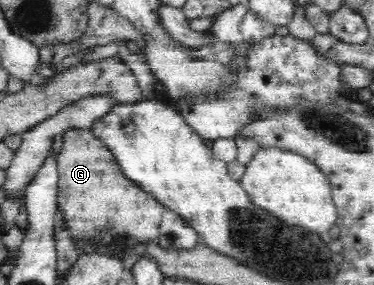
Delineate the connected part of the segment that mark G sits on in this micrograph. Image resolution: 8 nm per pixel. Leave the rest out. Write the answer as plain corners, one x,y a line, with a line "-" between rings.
67,125
56,162
59,172
58,204
75,240
93,239
97,229
113,225
113,219
119,225
133,223
131,237
139,239
139,242
158,239
164,205
123,173
113,149
93,129

